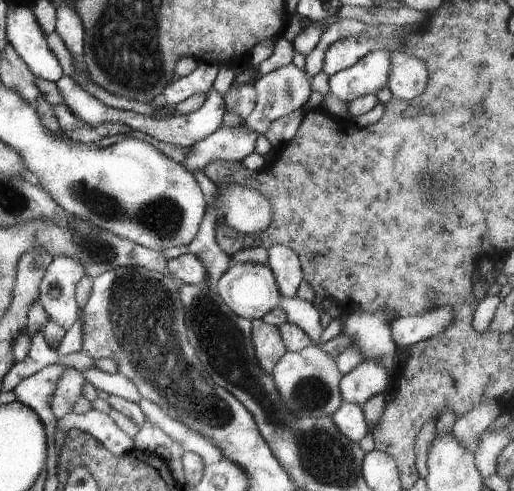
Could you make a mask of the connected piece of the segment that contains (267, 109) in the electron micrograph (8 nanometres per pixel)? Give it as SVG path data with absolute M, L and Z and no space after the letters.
M286 63L261 75L253 83L254 91L256 91L256 105L254 109L244 118L240 125L244 125L246 129L252 129L256 131L256 135L264 135L266 127L270 121L278 119L283 115L288 115L296 109L300 109L304 103L308 100L310 95L310 83L307 75L303 70L298 69L292 63Z

